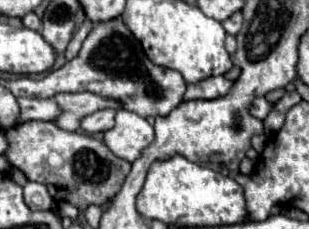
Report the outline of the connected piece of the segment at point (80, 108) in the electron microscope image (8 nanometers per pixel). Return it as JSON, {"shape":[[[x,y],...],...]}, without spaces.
{"shape":[[[59,93],[53,97],[55,103],[59,103],[59,109],[63,111],[63,115],[59,115],[59,119],[53,119],[53,123],[63,129],[63,131],[77,131],[79,123],[105,107],[121,107],[121,103],[111,101],[111,99],[103,99],[95,93]]]}

